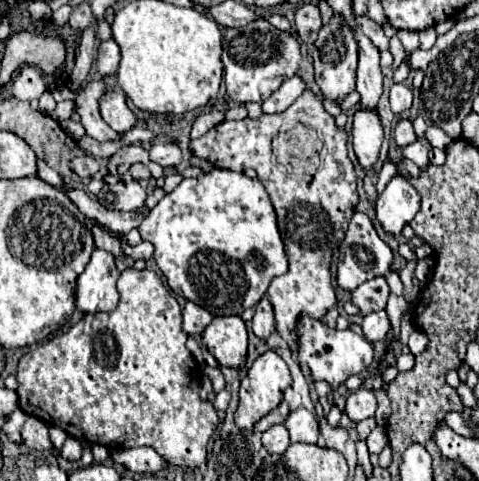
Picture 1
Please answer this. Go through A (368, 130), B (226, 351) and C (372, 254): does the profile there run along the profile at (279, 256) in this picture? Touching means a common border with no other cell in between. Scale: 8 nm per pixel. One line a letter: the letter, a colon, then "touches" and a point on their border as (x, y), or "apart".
A: apart
B: touches (227, 315)
C: apart

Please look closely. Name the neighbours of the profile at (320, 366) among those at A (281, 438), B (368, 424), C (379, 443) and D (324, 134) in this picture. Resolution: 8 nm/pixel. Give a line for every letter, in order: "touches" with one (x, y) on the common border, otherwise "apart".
A: apart
B: apart
C: apart
D: touches (299, 324)

